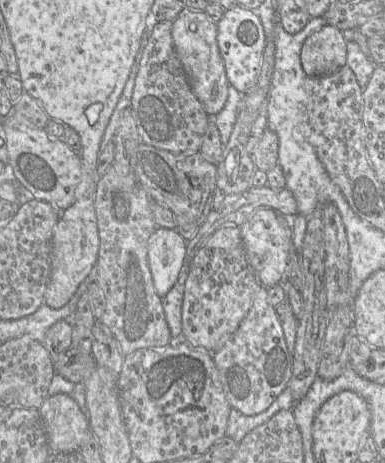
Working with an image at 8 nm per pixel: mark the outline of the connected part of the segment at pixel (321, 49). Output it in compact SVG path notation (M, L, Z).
M325 24L306 38L300 59L306 76L322 77L347 66L347 43L343 32Z

